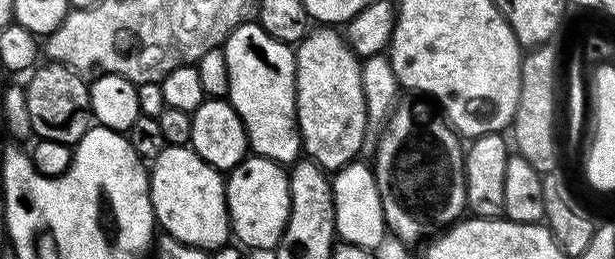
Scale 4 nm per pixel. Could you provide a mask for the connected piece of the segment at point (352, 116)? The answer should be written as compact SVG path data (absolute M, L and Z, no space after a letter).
M314 28L294 49L294 113L298 117L298 134L302 136L305 156L315 161L321 169L337 171L361 154L358 152L366 141L368 118L362 86L362 61L337 28Z

